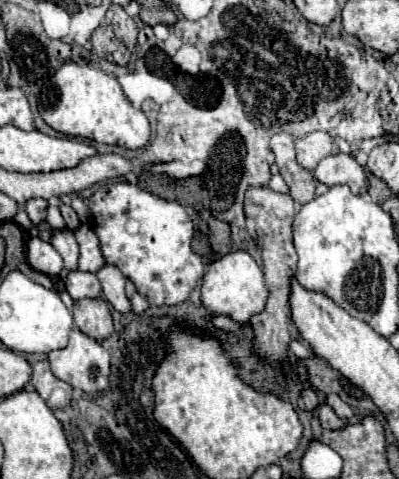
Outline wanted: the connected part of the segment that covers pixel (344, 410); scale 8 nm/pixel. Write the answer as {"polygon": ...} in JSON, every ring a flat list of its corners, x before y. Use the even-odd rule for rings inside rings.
{"polygon":[[332,393,332,395,328,395,326,397,326,403,336,411,336,415,340,417,340,419,352,419,354,417,354,411,352,411,352,407,348,405,348,403,344,403,342,399,340,399,339,395,336,395,336,393]]}

